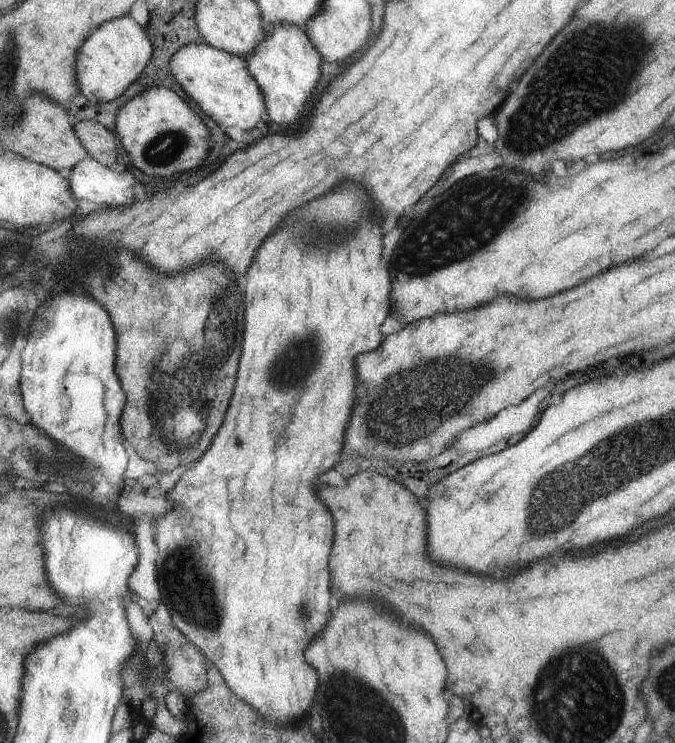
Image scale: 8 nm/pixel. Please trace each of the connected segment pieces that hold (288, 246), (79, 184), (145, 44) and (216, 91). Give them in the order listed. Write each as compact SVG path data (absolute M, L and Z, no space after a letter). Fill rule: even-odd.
M343 186L341 190L335 190L327 194L325 198L319 198L303 208L299 208L297 218L291 214L287 218L287 224L273 234L273 238L267 238L267 242L261 246L255 264L251 266L247 274L247 290L245 290L245 304L247 304L247 328L245 328L245 346L243 346L243 358L239 368L239 382L235 388L235 398L231 402L231 410L227 412L227 422L223 424L223 430L219 430L215 442L211 444L211 450L199 460L199 464L193 470L187 470L177 480L175 488L167 492L167 512L163 516L155 518L155 540L159 544L159 558L157 558L157 570L159 570L159 584L161 584L161 604L165 604L167 612L173 618L173 624L177 632L185 634L193 646L199 646L201 652L209 658L215 668L219 668L231 686L231 690L243 698L247 704L255 706L265 720L271 724L289 724L297 722L297 716L309 710L319 678L315 666L307 662L307 646L309 642L325 628L331 612L331 568L329 558L333 552L335 536L337 536L337 518L327 508L327 504L317 494L317 478L323 472L335 468L339 462L345 460L343 446L347 436L347 426L353 418L355 408L355 390L357 390L357 370L355 370L355 358L363 354L365 350L375 350L383 346L385 334L383 324L393 314L393 276L389 264L383 262L383 232L381 222L371 218L371 204L367 194L359 186ZM199 548L207 550L207 556L197 556ZM239 614L243 614L243 624L225 624L225 616L233 616L233 620L241 620Z
M89 158L71 172L71 188L77 200L89 200L99 208L127 208L141 198L139 182L131 170L109 168Z
M123 16L113 22L103 24L91 38L87 38L79 54L79 80L83 86L83 96L91 102L115 102L119 100L131 84L137 82L141 72L147 68L155 52L155 42L151 40L147 28L143 28L133 16Z
M189 44L173 56L171 68L185 92L223 130L229 126L239 126L245 132L253 132L261 122L263 114L269 112L263 86L257 82L255 74L249 68L249 62L243 56L233 56L231 52L209 44Z

